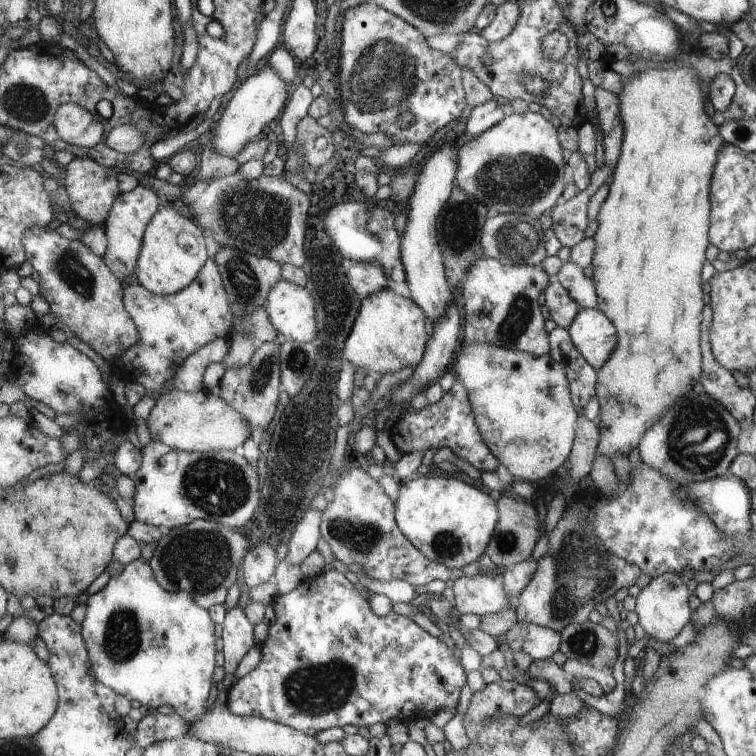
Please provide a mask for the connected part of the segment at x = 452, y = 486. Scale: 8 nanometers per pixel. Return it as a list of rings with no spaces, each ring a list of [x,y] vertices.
[[[417,474],[400,485],[396,523],[429,560],[456,569],[475,563],[486,553],[499,523],[498,502],[492,495],[452,474],[448,478]]]

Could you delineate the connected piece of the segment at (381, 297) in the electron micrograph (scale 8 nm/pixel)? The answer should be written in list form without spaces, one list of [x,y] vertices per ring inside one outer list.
[[[390,288],[382,289],[360,302],[359,314],[346,338],[342,357],[354,366],[383,374],[398,372],[401,368],[421,362],[426,345],[426,316],[410,298],[398,296]]]

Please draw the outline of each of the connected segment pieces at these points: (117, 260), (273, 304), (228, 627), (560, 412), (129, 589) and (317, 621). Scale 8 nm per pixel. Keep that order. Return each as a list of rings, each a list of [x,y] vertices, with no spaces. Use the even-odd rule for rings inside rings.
[[[143,185],[136,186],[131,192],[120,193],[113,203],[109,216],[102,225],[109,247],[107,254],[102,258],[121,282],[127,277],[136,279],[136,266],[143,235],[157,213],[158,196],[152,192],[150,187]]]
[[[281,279],[268,292],[265,306],[274,329],[300,343],[316,338],[316,299],[306,287]]]
[[[235,605],[227,610],[221,628],[224,641],[224,670],[234,673],[241,660],[255,646],[255,625],[246,617],[245,610]]]
[[[490,343],[462,346],[462,354],[454,364],[455,378],[466,386],[468,394],[472,394],[475,422],[480,422],[479,430],[484,430],[484,438],[488,438],[488,446],[492,446],[491,452],[499,464],[506,467],[516,481],[530,484],[556,475],[568,461],[578,432],[579,412],[571,398],[566,368],[548,355],[536,357],[523,351],[491,346]]]
[[[141,557],[126,565],[120,574],[111,576],[110,581],[102,590],[89,596],[86,604],[86,619],[83,622],[83,636],[87,642],[88,654],[91,655],[92,672],[103,686],[110,687],[111,690],[126,697],[129,701],[137,700],[141,705],[146,705],[151,710],[156,710],[162,705],[171,706],[190,725],[198,723],[209,710],[208,698],[210,698],[210,688],[212,688],[212,674],[214,674],[214,668],[216,668],[216,658],[214,656],[216,656],[216,650],[218,650],[216,648],[216,634],[214,634],[214,619],[203,607],[193,602],[193,599],[187,593],[171,593],[160,587],[148,560]]]
[[[322,572],[316,577],[304,578],[303,582],[286,595],[278,595],[274,600],[271,608],[276,613],[276,620],[269,626],[268,637],[262,644],[262,659],[255,670],[250,674],[246,674],[244,678],[240,678],[236,684],[227,690],[226,706],[230,714],[240,717],[257,716],[262,719],[282,723],[286,727],[302,731],[306,735],[316,735],[318,732],[324,731],[324,728],[344,727],[346,725],[354,725],[356,727],[370,727],[375,723],[388,724],[390,720],[399,719],[407,723],[412,718],[422,719],[431,718],[439,710],[446,708],[457,708],[460,698],[460,692],[466,684],[466,672],[460,666],[461,660],[454,656],[454,652],[440,640],[434,638],[432,634],[422,630],[418,624],[414,623],[410,617],[398,615],[393,611],[387,616],[376,616],[370,608],[370,602],[362,594],[360,589],[354,586],[344,574],[336,572]]]

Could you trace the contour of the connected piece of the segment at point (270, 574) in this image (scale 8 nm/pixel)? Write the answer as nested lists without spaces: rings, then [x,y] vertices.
[[[260,542],[250,549],[241,563],[244,582],[250,589],[254,589],[274,580],[279,562],[276,550],[270,544]]]

